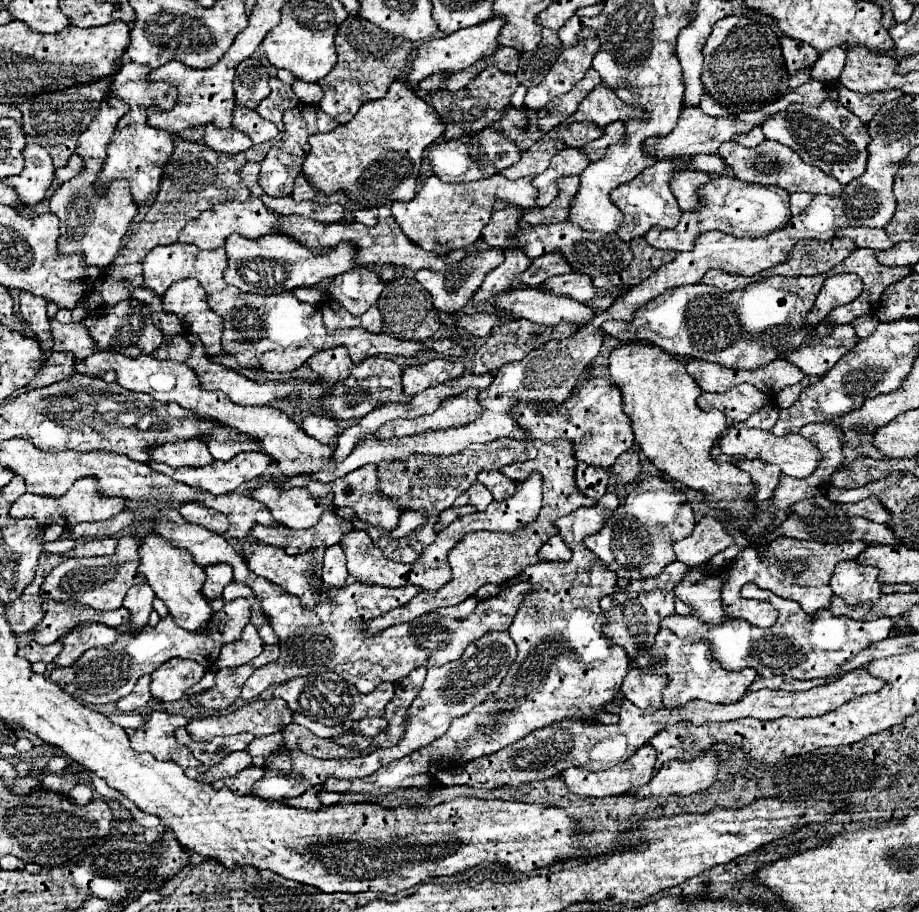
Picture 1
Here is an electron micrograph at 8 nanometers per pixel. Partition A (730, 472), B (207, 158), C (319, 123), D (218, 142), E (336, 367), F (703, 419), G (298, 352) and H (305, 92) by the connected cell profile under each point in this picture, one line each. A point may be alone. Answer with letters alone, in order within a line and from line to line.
A F
B
C
D
E
G
H

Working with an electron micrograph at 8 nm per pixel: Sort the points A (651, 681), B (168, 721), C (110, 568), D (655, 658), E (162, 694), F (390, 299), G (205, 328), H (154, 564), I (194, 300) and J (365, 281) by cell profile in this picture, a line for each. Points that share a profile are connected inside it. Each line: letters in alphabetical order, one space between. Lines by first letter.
A
B
C
D
E
F
G I
H
J

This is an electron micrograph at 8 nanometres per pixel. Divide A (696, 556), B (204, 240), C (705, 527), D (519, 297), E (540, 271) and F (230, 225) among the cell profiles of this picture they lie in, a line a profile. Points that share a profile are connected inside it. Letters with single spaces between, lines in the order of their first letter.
A C
B F
D
E

